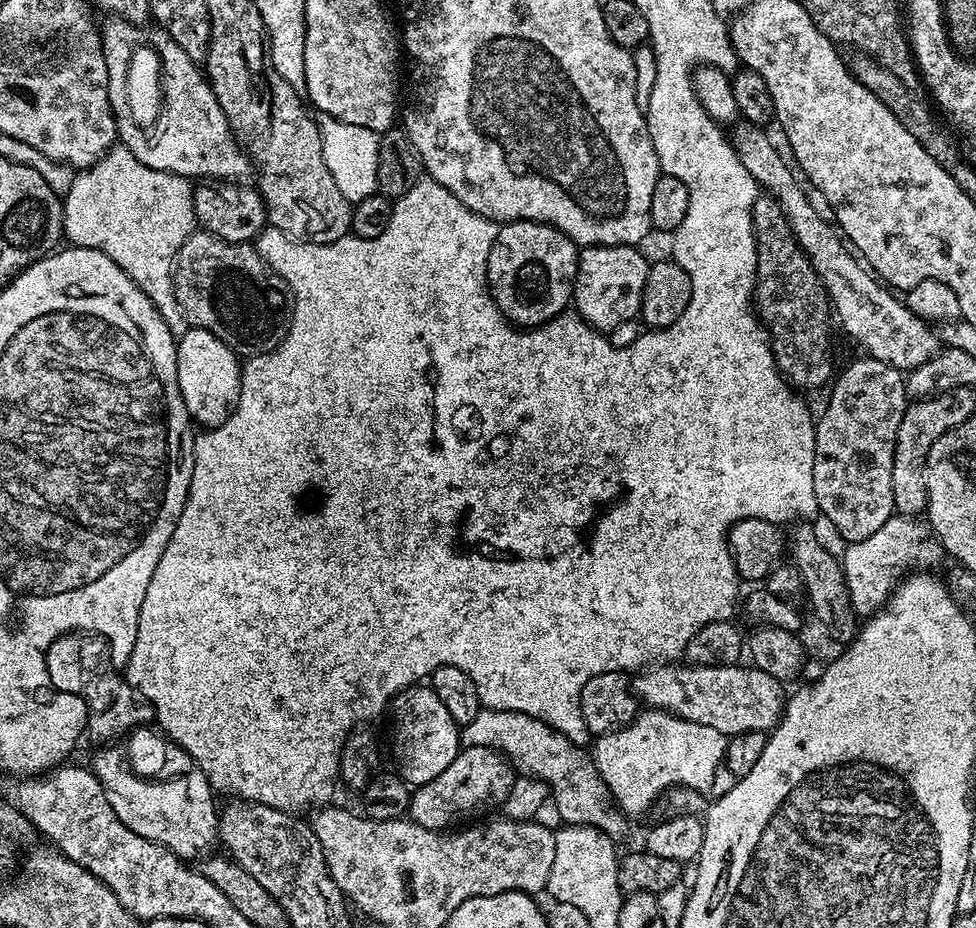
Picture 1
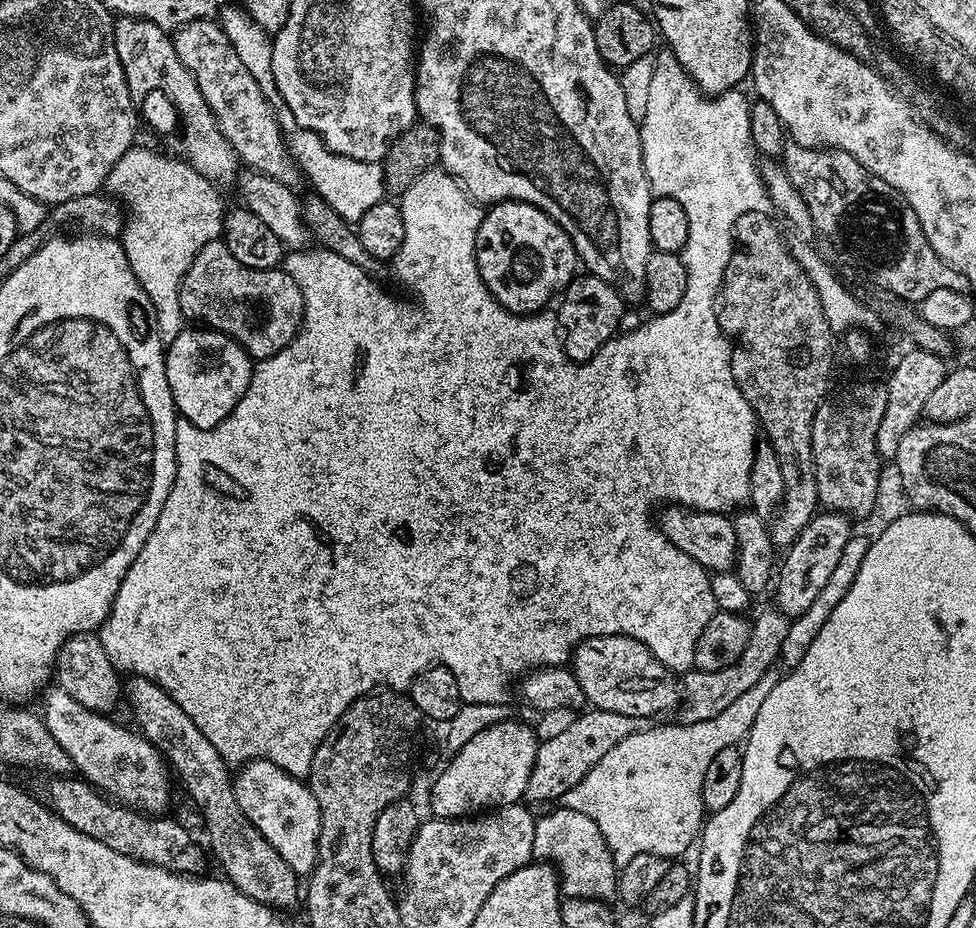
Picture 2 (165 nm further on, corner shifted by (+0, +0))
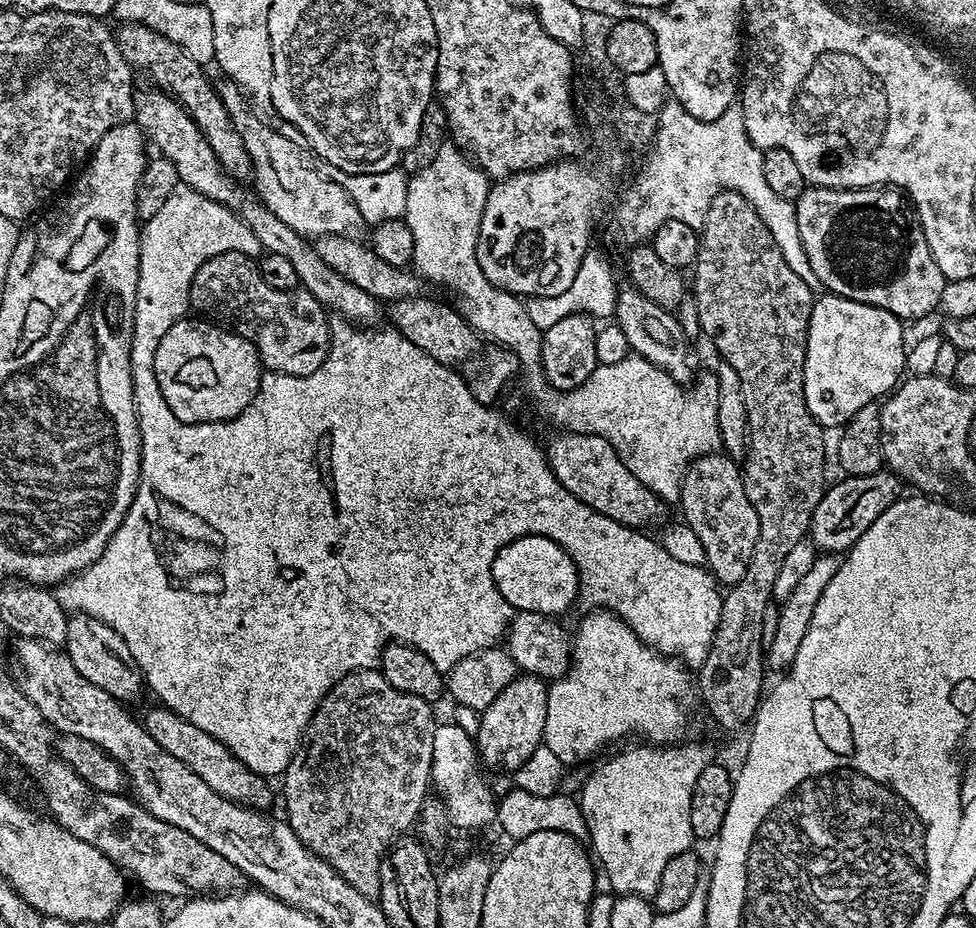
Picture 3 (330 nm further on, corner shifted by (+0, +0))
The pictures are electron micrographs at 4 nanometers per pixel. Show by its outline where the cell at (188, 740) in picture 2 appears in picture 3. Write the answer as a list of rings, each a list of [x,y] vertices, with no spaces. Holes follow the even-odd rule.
[[[85,612],[69,615],[65,647],[78,674],[95,686],[101,687],[115,700],[136,700],[140,696],[140,691],[145,691],[144,675],[136,665],[134,654],[130,654],[130,646],[126,646],[122,634],[118,634],[106,622],[88,616]]]

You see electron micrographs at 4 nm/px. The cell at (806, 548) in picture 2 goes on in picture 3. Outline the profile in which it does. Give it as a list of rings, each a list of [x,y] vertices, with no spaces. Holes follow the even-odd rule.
[[[881,470],[865,476],[844,476],[836,485],[825,487],[818,506],[812,511],[808,536],[813,548],[824,554],[844,554],[874,526],[874,522],[901,495],[902,481],[895,472]]]

